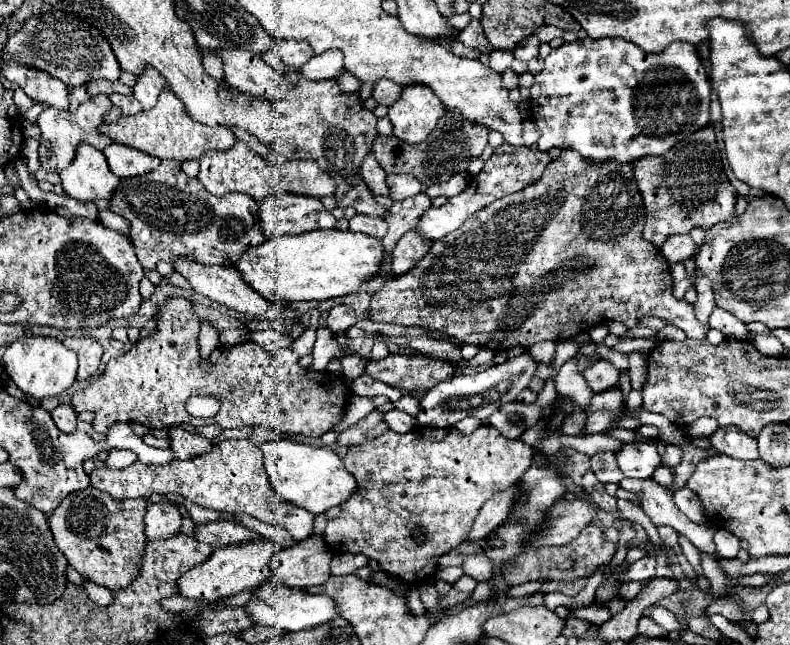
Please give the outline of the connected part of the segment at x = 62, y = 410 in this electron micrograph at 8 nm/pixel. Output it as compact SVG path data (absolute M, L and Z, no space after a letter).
M59 404L55 410L51 410L51 416L63 432L73 432L77 428L77 414L67 404Z

